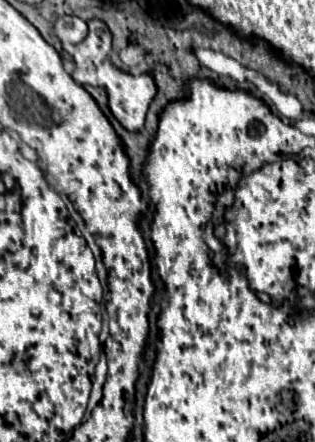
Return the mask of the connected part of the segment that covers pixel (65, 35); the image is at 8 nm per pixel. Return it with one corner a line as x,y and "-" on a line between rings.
77,16
57,18
57,36
63,44
79,44
87,36
87,24

